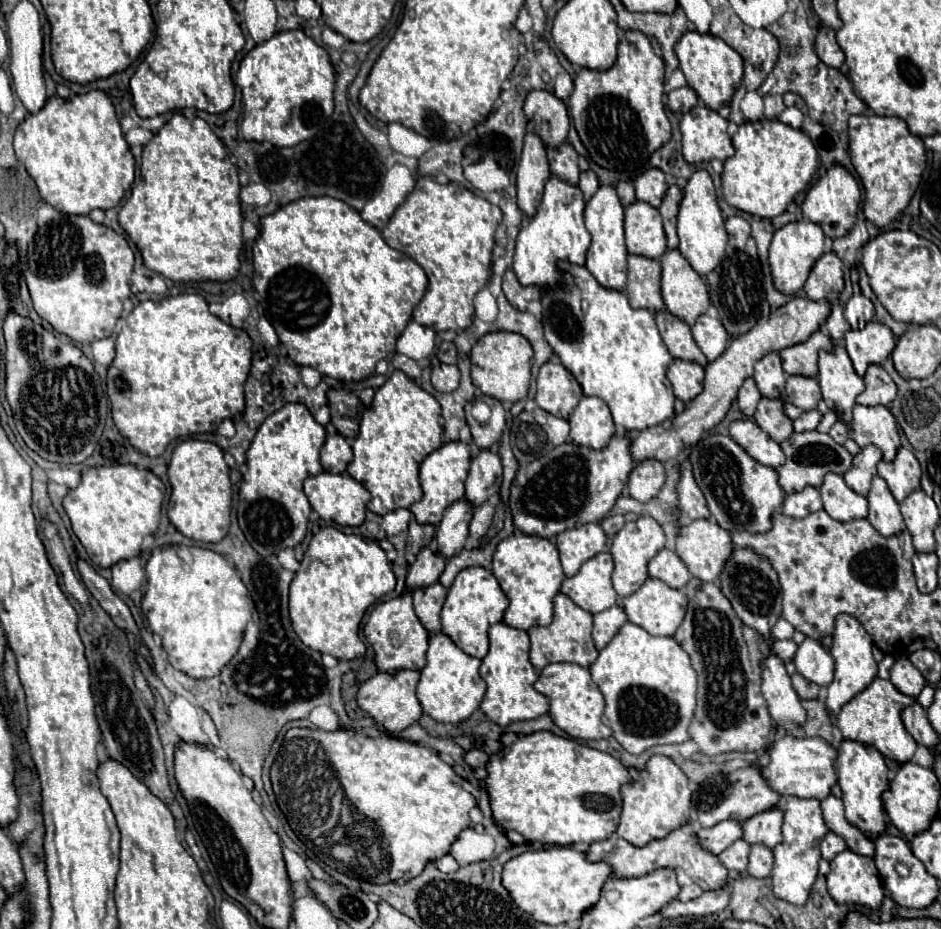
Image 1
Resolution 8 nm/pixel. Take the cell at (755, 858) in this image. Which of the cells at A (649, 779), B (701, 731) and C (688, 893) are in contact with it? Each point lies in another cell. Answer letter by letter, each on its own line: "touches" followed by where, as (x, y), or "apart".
A: apart
B: apart
C: apart

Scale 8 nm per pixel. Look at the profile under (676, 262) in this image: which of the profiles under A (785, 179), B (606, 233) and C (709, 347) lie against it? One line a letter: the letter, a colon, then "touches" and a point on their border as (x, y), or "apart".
A: apart
B: apart
C: touches (698, 316)

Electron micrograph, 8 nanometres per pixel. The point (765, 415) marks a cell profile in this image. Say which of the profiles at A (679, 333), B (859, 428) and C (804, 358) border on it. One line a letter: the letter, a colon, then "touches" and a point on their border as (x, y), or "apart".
A: apart
B: apart
C: apart

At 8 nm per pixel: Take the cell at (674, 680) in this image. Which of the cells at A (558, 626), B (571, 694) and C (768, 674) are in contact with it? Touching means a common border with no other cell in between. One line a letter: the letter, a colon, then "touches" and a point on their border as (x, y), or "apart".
A: touches (595, 659)
B: touches (604, 701)
C: apart

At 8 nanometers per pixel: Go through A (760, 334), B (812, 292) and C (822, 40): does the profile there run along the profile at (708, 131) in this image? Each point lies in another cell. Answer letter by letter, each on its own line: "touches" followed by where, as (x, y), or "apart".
A: apart
B: apart
C: apart

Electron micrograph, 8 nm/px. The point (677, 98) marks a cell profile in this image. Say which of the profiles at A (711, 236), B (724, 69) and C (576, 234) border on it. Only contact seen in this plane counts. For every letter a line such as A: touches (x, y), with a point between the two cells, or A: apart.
A: apart
B: touches (694, 91)
C: apart

